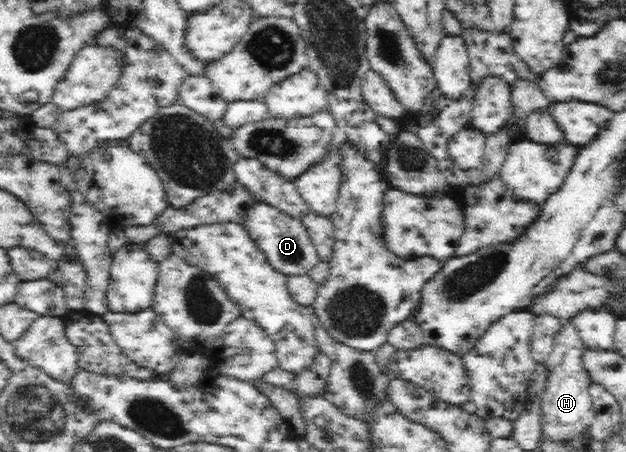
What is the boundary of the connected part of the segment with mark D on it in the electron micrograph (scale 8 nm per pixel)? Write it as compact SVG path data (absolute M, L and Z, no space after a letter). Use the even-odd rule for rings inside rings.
M258 203L247 210L245 220L243 226L247 226L248 234L267 255L271 265L275 269L283 271L283 274L289 276L308 273L320 261L315 243L299 218L269 204Z

